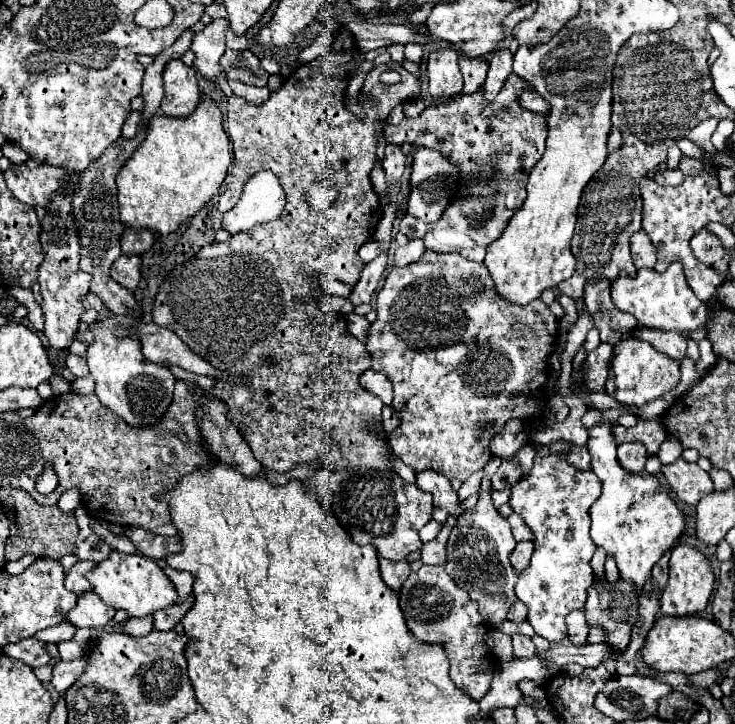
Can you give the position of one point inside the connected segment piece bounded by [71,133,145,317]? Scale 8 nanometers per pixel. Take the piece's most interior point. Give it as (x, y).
(95, 209)

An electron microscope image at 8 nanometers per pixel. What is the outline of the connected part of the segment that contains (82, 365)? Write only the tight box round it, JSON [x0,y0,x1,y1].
[65,355,89,377]

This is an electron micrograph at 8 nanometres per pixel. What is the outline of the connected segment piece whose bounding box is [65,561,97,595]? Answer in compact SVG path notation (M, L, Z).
M77 561L77 563L73 565L73 569L71 569L71 571L67 573L67 577L65 577L65 587L67 587L69 591L73 591L75 595L81 595L83 591L87 591L89 583L87 583L87 579L85 579L85 573L89 573L95 565L97 565L95 561Z

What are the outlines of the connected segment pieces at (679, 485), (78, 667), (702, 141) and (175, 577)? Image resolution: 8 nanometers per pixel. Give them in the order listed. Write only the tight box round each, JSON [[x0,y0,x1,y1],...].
[[661,457,713,505],[51,655,87,693],[687,118,719,154],[163,565,193,603]]

